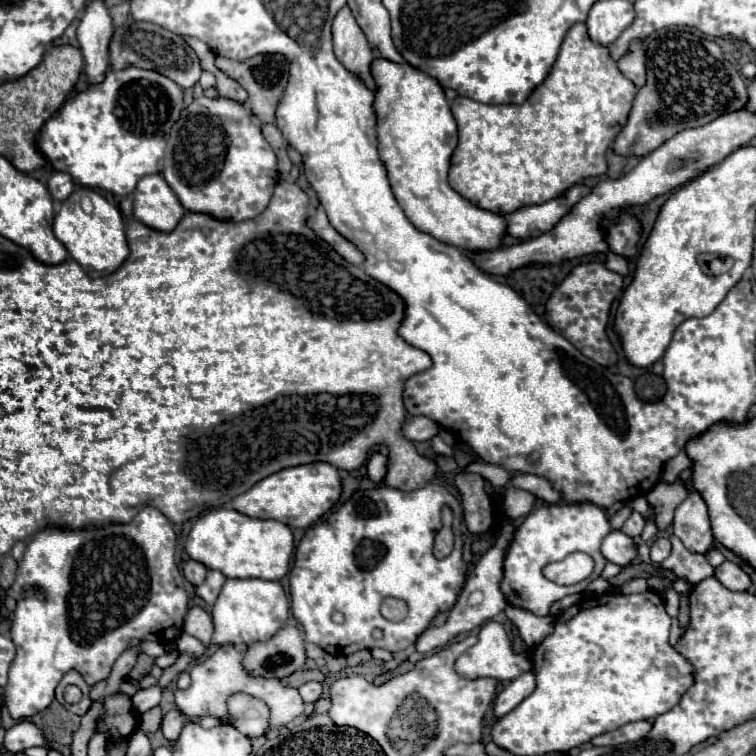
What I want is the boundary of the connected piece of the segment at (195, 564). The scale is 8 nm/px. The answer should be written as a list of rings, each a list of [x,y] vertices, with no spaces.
[[[188,559],[188,561],[184,563],[184,575],[186,575],[186,579],[188,579],[192,585],[200,585],[200,581],[204,581],[206,573],[208,573],[208,569],[206,569],[206,565],[202,565],[200,561]]]

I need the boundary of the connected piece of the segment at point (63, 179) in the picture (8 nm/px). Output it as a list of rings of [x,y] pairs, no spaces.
[[[54,173],[48,181],[48,191],[50,191],[52,199],[56,199],[56,201],[68,199],[72,189],[74,189],[74,183],[72,183],[72,177],[68,177],[68,173]]]

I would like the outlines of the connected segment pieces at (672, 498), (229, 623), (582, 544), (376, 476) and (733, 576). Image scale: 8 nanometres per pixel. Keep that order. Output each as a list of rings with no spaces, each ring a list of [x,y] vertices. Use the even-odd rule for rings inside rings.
[[[660,483],[646,495],[646,501],[652,507],[654,523],[656,523],[658,531],[664,531],[672,523],[674,511],[684,501],[686,495],[688,495],[686,487],[680,483],[674,483],[674,485]]]
[[[226,579],[218,601],[212,609],[214,635],[212,643],[224,645],[252,645],[274,637],[290,617],[290,601],[278,581],[264,579]]]
[[[584,501],[584,503],[556,503],[556,505],[544,505],[540,509],[534,509],[530,515],[524,517],[524,521],[518,525],[514,539],[506,551],[506,561],[504,561],[504,581],[502,581],[502,591],[508,599],[510,605],[528,609],[534,615],[550,615],[550,607],[574,593],[582,593],[588,583],[592,583],[596,577],[600,577],[606,561],[600,553],[600,543],[602,539],[612,531],[608,523],[608,515],[602,507]],[[572,551],[584,551],[586,555],[592,555],[594,559],[594,573],[578,583],[578,585],[556,585],[548,581],[542,573],[542,569],[550,563],[562,561],[566,555]]]
[[[373,452],[367,462],[367,477],[377,483],[381,483],[387,472],[387,457],[380,452]]]
[[[724,561],[714,569],[714,577],[730,591],[746,591],[750,587],[750,577],[730,561]]]

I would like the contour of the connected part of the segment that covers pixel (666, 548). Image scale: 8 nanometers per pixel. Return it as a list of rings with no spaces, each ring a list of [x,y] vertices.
[[[656,539],[652,543],[652,549],[650,549],[650,557],[652,557],[652,563],[662,563],[664,559],[668,559],[668,555],[672,553],[672,545],[668,539]]]

